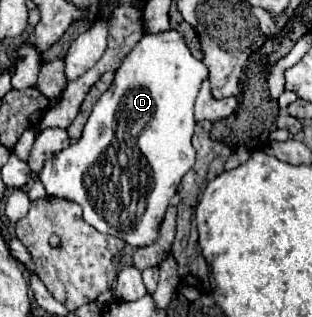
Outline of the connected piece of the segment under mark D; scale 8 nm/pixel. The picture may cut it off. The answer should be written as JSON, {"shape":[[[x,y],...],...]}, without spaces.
{"shape":[[[169,28],[165,32],[159,32],[159,34],[145,34],[135,46],[133,50],[127,54],[127,58],[121,62],[121,66],[117,68],[115,72],[115,80],[111,84],[111,88],[97,100],[97,104],[93,106],[93,112],[85,124],[85,130],[83,130],[83,136],[73,142],[69,148],[57,152],[53,158],[49,158],[45,162],[45,166],[41,168],[39,172],[39,180],[45,184],[45,190],[49,196],[57,196],[57,198],[65,198],[65,200],[71,200],[71,202],[77,202],[81,208],[83,208],[83,218],[87,220],[87,224],[91,224],[93,228],[97,228],[99,232],[105,232],[105,234],[111,234],[111,236],[117,236],[121,240],[125,240],[127,244],[139,248],[139,246],[147,246],[147,244],[153,244],[155,242],[155,236],[157,236],[157,228],[163,220],[163,214],[169,206],[169,198],[175,196],[175,190],[177,190],[177,184],[181,182],[181,178],[193,168],[195,164],[195,148],[191,146],[191,138],[193,138],[193,128],[195,128],[195,120],[193,120],[193,104],[195,104],[195,98],[197,98],[197,92],[201,88],[201,82],[209,78],[209,70],[207,66],[197,60],[183,34],[175,28]]]}

